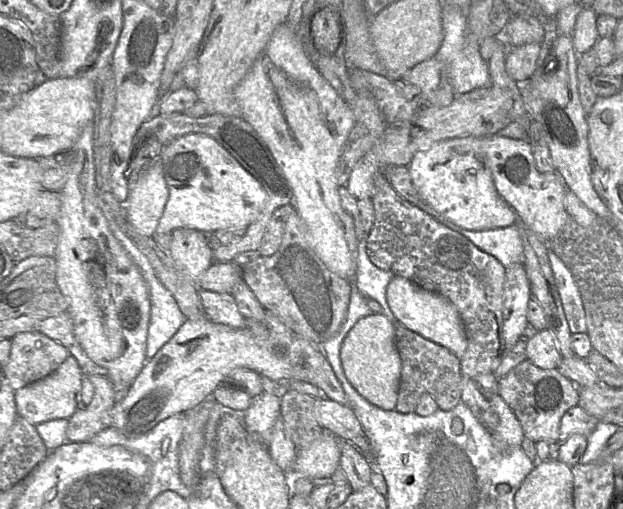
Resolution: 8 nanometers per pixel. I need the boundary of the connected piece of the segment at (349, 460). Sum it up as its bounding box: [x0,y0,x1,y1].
[340,439,372,491]

